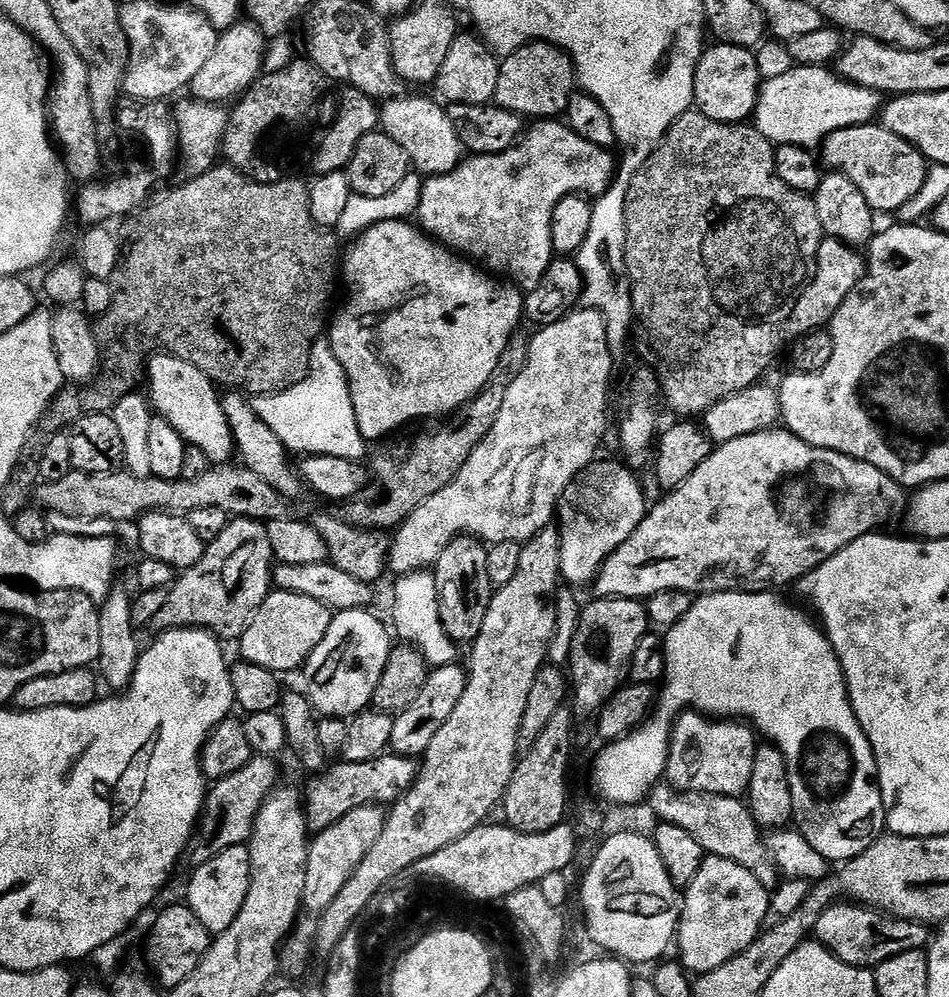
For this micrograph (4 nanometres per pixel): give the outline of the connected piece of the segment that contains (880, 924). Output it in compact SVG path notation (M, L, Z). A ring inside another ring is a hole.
M839 902L830 905L822 914L814 931L814 939L842 962L855 968L874 970L882 962L898 958L898 954L927 949L930 944L930 928L927 924L919 924L913 920L898 920L894 916L885 916L883 912L863 904Z

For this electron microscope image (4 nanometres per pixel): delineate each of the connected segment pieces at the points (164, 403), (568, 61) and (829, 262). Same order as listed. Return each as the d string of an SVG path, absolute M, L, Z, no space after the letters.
M157 354L146 365L146 380L152 383L151 407L166 418L166 422L170 422L178 434L182 434L187 444L202 450L209 465L224 466L231 461L228 460L231 456L233 459L232 431L230 422L226 422L221 393L216 393L217 385L209 376L202 374L198 366L177 356Z
M529 42L503 57L494 102L498 107L525 118L556 118L567 113L577 84L576 69L572 67L572 57L567 52L554 44Z
M831 238L821 240L814 271L811 273L808 283L804 285L798 302L794 302L794 310L786 325L787 335L789 332L792 338L799 338L811 332L827 329L831 325L834 314L838 314L842 302L846 302L846 298L850 298L850 294L855 290L857 284L864 279L865 271L865 257L860 255L857 249L840 240Z

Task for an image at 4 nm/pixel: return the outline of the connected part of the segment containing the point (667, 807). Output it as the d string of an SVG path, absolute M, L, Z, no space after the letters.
M657 786L650 793L651 800L652 812L657 816L655 818L657 821L682 826L682 830L686 830L686 834L692 835L698 841L698 846L702 846L705 854L726 858L730 862L738 862L738 866L742 866L742 870L750 870L750 874L754 874L754 878L758 878L758 882L762 882L764 888L772 890L777 887L778 881L781 879L780 869L772 861L772 855L768 852L765 839L762 836L760 838L762 829L756 824L750 808L743 799L735 796L681 794L671 786Z

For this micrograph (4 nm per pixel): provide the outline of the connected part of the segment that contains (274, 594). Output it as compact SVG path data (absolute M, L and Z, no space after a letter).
M273 590L269 592L266 602L258 606L250 626L241 634L238 647L240 656L254 666L266 666L266 670L277 674L292 672L295 668L303 669L310 654L326 638L334 613L331 608L314 602L314 598L302 598L302 594L290 594Z

